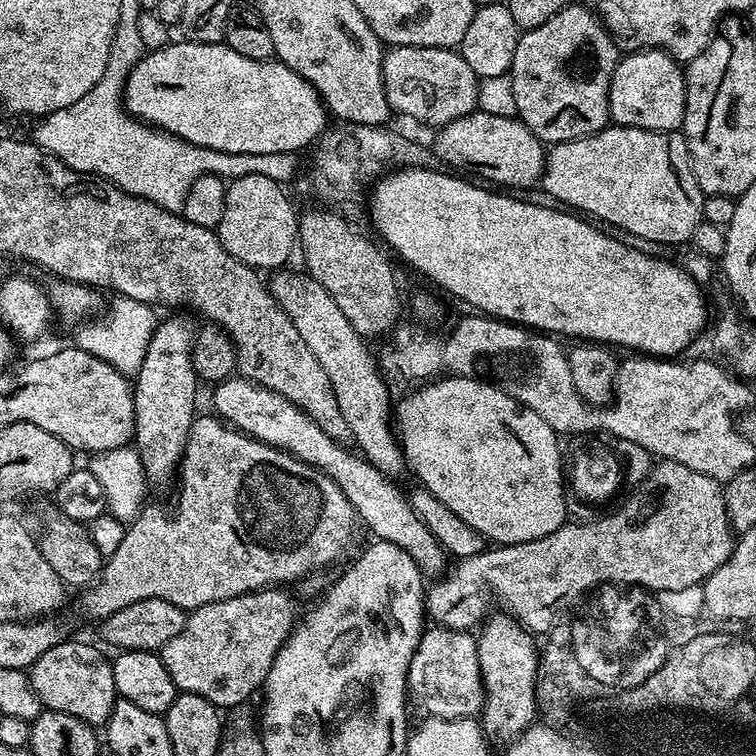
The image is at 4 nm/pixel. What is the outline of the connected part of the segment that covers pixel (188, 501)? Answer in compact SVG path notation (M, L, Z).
M197 415L192 421L192 429L185 442L184 454L178 465L178 480L180 476L180 497L176 500L176 509L172 516L167 516L160 508L145 507L136 520L127 525L121 544L114 552L103 561L103 566L108 572L116 568L116 611L122 606L130 606L134 602L142 602L146 598L162 598L174 606L191 610L201 608L210 602L222 602L226 598L245 596L248 592L259 592L261 588L284 586L287 580L300 580L319 568L328 568L335 560L344 556L348 543L352 540L352 531L358 528L356 511L350 506L346 494L333 482L325 472L319 468L304 464L301 460L282 452L279 448L271 448L261 440L244 435L243 432L221 422L215 415Z

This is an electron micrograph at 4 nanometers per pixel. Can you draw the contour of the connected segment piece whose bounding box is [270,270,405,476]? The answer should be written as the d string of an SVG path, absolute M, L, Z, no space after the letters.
M280 270L273 275L276 277L272 280L272 288L270 286L272 299L292 319L294 330L302 334L302 342L310 346L310 354L322 362L322 370L326 370L330 378L334 398L338 398L351 441L356 442L359 453L383 474L395 476L400 470L403 471L405 463L392 425L392 404L388 402L388 388L383 380L385 377L378 371L374 360L372 365L364 349L365 341L347 321L334 298L310 275L300 277L296 272L286 271Z

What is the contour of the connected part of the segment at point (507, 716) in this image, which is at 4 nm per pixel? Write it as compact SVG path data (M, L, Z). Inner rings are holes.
M496 612L485 619L480 628L482 632L476 640L480 679L485 694L480 711L480 725L487 739L508 744L537 719L535 690L540 654L539 651L536 652L535 637L527 629L521 627L507 612Z

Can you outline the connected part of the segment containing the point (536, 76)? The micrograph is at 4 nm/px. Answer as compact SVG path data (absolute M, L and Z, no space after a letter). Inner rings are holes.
M569 3L567 6L561 8L558 14L554 14L549 20L541 20L537 28L529 28L521 35L518 42L518 50L514 50L514 62L510 69L510 79L512 81L512 89L514 90L514 102L516 103L517 113L523 112L528 108L528 99L531 98L534 103L540 108L545 108L544 125L538 128L538 135L545 145L551 146L553 144L560 144L564 140L574 140L578 136L591 136L593 132L600 132L603 128L609 127L610 117L608 114L608 91L610 90L610 82L612 75L618 63L618 45L611 32L600 23L595 12L587 6L581 6Z

